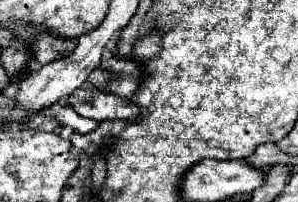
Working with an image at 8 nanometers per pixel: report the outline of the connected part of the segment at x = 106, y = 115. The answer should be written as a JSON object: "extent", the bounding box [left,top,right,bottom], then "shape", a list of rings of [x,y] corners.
{"extent":[68,88,140,120],"shape":[[[78,88],[68,98],[68,104],[84,118],[92,120],[130,120],[136,118],[140,108],[128,100],[96,90],[96,88]]]}

